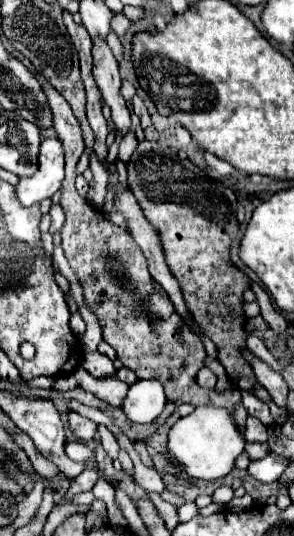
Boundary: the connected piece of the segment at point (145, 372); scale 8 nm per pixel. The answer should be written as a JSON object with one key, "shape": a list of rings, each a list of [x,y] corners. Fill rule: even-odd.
{"shape":[[[44,77],[38,79],[42,87],[46,87],[48,91],[48,103],[54,115],[54,129],[60,141],[64,143],[66,151],[66,179],[62,183],[60,199],[60,205],[66,213],[66,221],[62,227],[64,255],[82,285],[86,305],[98,317],[104,341],[114,347],[118,359],[124,363],[124,367],[132,369],[138,375],[138,379],[158,379],[164,385],[168,401],[174,401],[176,405],[190,403],[194,407],[228,407],[236,423],[240,423],[240,431],[244,431],[248,413],[242,405],[240,391],[236,387],[230,387],[228,391],[218,393],[216,389],[206,389],[196,383],[196,375],[204,367],[206,359],[204,345],[200,337],[192,333],[184,325],[180,315],[174,311],[174,305],[168,299],[162,285],[158,285],[152,279],[142,249],[132,241],[128,231],[108,221],[102,211],[94,209],[84,197],[78,195],[74,179],[78,159],[84,153],[84,141],[78,119],[74,117],[66,99],[62,99],[62,95]]]}

